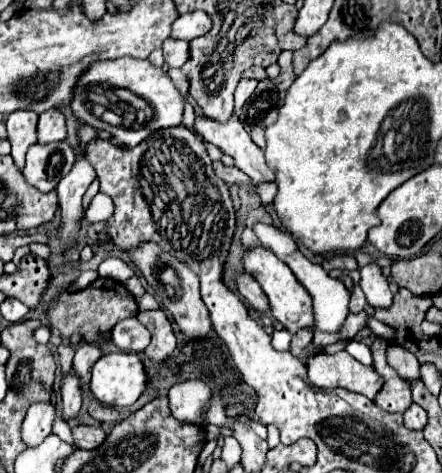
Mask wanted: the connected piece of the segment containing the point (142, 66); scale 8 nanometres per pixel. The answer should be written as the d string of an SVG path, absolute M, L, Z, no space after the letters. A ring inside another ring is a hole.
M120 57L114 61L104 61L104 63L94 63L78 81L76 89L74 89L74 99L72 99L72 113L82 121L82 123L90 123L96 129L106 129L110 131L118 141L126 143L128 147L136 147L136 143L148 139L148 133L164 129L164 127L178 127L182 125L182 115L184 115L184 97L178 91L178 87L172 83L172 79L166 75L164 69L154 67L148 59L132 59L132 57ZM92 85L110 85L110 87L122 87L128 89L132 93L136 93L138 97L146 99L150 103L150 107L154 109L154 119L148 121L148 127L142 129L124 129L124 127L112 127L108 123L104 123L100 117L96 117L90 107L88 107L88 89Z

